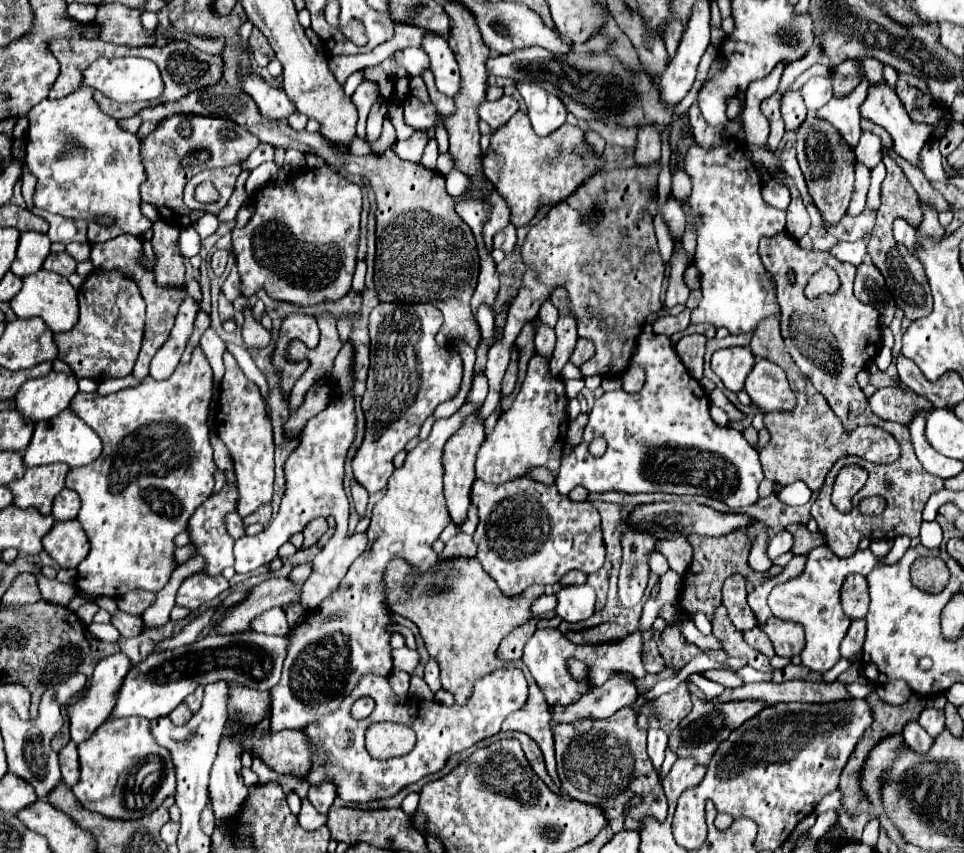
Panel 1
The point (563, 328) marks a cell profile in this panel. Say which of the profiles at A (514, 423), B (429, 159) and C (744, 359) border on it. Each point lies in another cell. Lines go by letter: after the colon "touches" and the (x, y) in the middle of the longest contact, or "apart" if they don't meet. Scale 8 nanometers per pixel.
A: touches (550, 370)
B: apart
C: apart

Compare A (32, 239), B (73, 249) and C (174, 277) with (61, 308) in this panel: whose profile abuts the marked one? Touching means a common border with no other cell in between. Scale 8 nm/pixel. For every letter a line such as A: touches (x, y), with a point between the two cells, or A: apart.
A: touches (31, 273)
B: apart
C: apart

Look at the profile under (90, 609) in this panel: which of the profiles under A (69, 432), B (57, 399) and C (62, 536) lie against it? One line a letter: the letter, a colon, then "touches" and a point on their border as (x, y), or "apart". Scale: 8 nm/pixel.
A: touches (93, 432)
B: touches (72, 398)
C: touches (88, 541)

